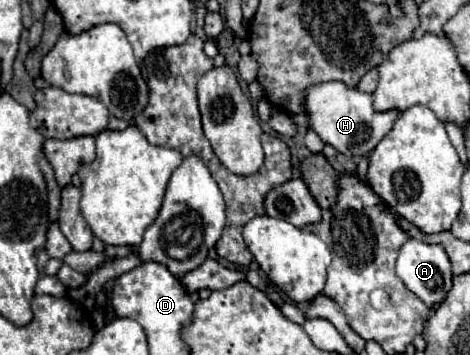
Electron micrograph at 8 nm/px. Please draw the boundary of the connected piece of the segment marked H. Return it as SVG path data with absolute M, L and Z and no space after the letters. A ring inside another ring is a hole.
M326 82L308 88L306 92L306 112L310 116L310 128L322 138L322 142L332 144L338 152L346 156L364 156L376 148L376 144L390 132L398 110L378 112L372 106L372 96L360 90L350 90L342 82Z

